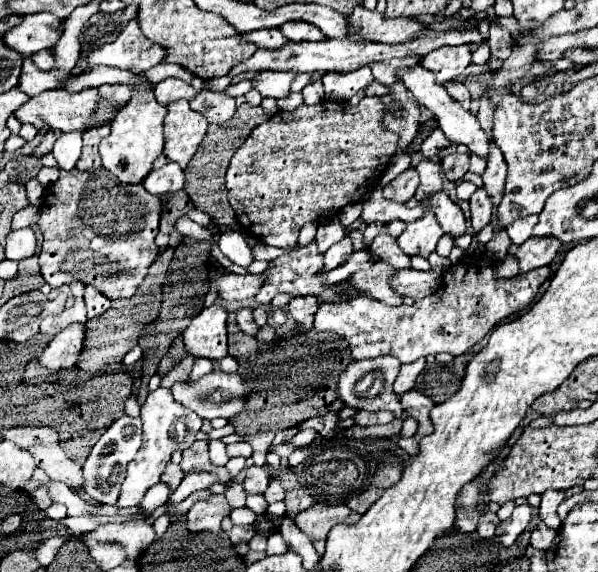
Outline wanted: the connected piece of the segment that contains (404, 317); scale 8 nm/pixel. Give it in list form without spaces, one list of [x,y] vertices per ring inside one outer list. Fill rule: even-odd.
[[[479,255],[477,259],[471,257],[471,265],[469,263],[461,263],[461,265],[453,265],[445,275],[443,275],[443,283],[441,287],[425,297],[415,301],[411,307],[387,307],[371,297],[359,295],[353,297],[349,301],[337,303],[337,305],[321,305],[315,313],[315,329],[317,331],[329,331],[335,335],[341,335],[343,341],[347,341],[347,349],[349,349],[349,357],[353,361],[361,361],[361,359],[375,359],[379,355],[393,355],[397,357],[401,363],[413,363],[419,357],[427,357],[427,355],[437,355],[437,353],[451,353],[453,357],[463,355],[465,351],[469,351],[477,341],[481,341],[501,319],[523,311],[537,295],[537,289],[541,287],[541,283],[549,277],[549,267],[541,267],[541,269],[533,269],[529,273],[519,273],[511,279],[499,279],[495,277],[495,265],[491,269],[491,259],[487,255]]]

